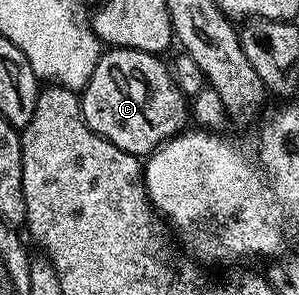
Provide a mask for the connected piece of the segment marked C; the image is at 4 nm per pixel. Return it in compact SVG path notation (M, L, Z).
M111 48L102 54L97 68L93 68L93 76L89 76L89 84L81 91L83 119L89 128L108 138L117 148L136 156L150 155L163 142L180 133L189 122L189 98L179 91L170 65L163 60L158 54L122 48Z

